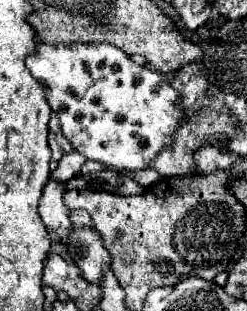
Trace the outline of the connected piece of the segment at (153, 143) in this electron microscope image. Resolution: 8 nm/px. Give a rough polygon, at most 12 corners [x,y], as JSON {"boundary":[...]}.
{"boundary":[[110,44],[26,58],[86,160],[148,170],[186,116]]}

